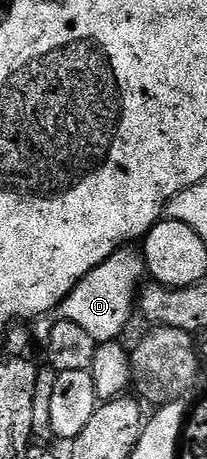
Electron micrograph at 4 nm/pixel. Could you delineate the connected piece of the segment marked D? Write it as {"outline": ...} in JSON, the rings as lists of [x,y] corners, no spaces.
{"outline":[[[127,245],[111,253],[96,269],[92,269],[68,293],[68,297],[56,308],[58,319],[72,321],[80,329],[88,329],[98,343],[113,343],[121,340],[122,330],[130,323],[130,314],[135,314],[140,288],[147,278],[146,259],[141,250]]]}

